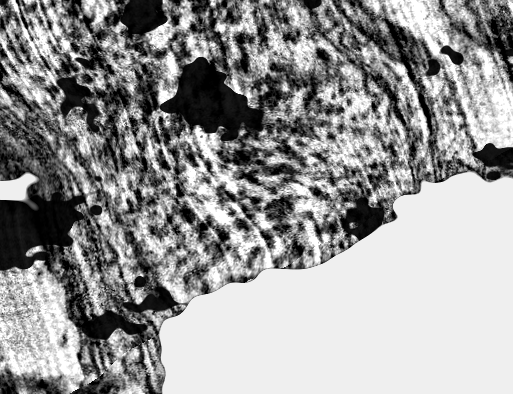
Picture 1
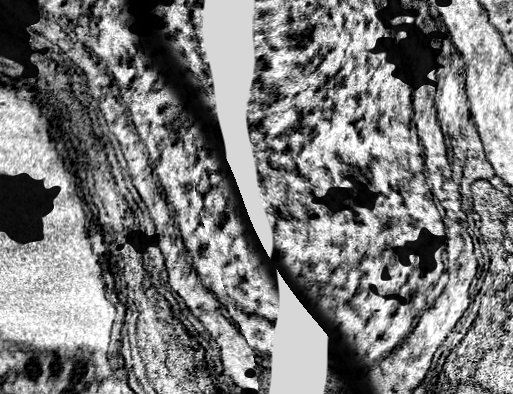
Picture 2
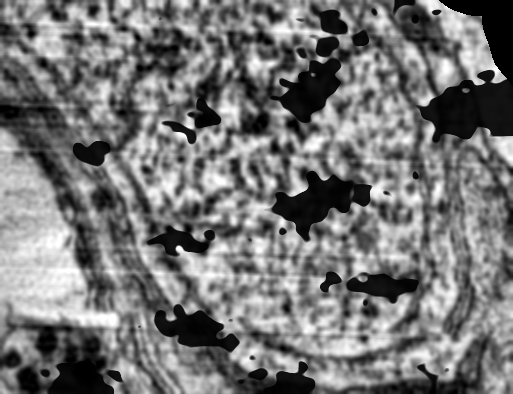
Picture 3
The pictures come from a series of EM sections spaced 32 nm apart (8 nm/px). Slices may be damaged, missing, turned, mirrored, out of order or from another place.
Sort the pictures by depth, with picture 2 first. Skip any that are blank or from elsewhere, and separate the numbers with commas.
2, 3, 1

